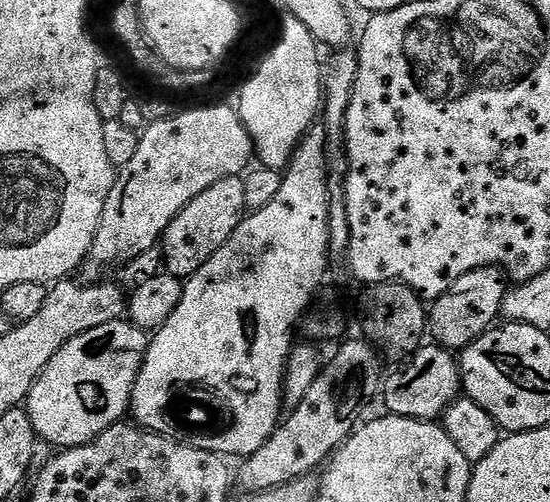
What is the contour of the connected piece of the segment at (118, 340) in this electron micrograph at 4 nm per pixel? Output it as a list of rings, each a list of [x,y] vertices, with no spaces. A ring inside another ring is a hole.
[[[126,317],[72,337],[44,365],[24,404],[39,440],[43,444],[52,443],[56,449],[79,447],[94,442],[114,423],[123,422],[150,340],[143,328]]]

